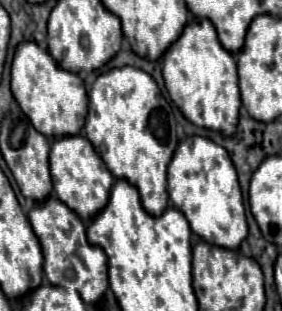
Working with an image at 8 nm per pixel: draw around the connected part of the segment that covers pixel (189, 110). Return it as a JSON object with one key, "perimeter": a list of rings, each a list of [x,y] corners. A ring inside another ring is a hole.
{"perimeter":[[[192,19],[180,37],[162,55],[162,75],[170,99],[188,121],[208,129],[232,133],[236,129],[238,109],[242,105],[238,91],[236,59],[218,41],[216,29],[208,19]]]}

